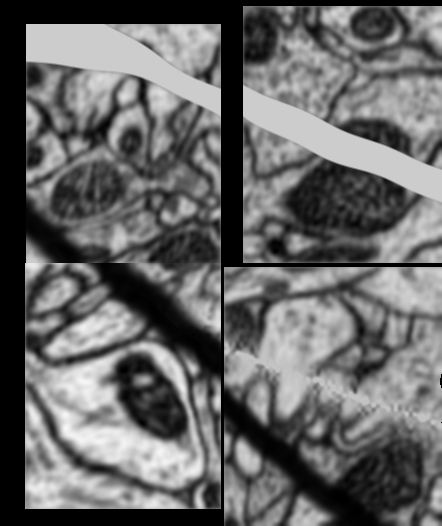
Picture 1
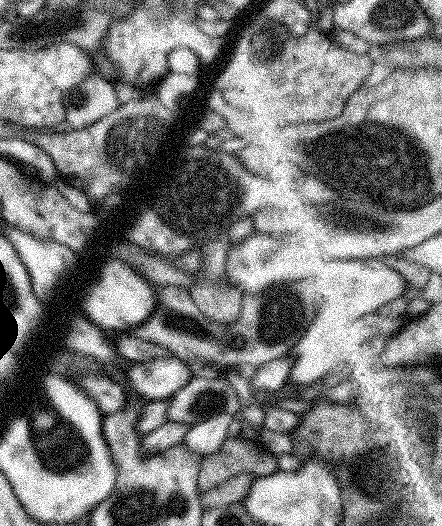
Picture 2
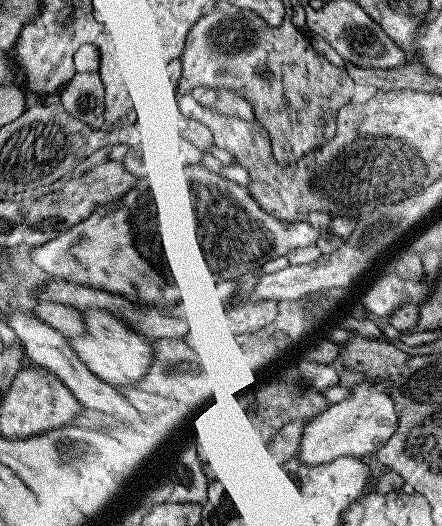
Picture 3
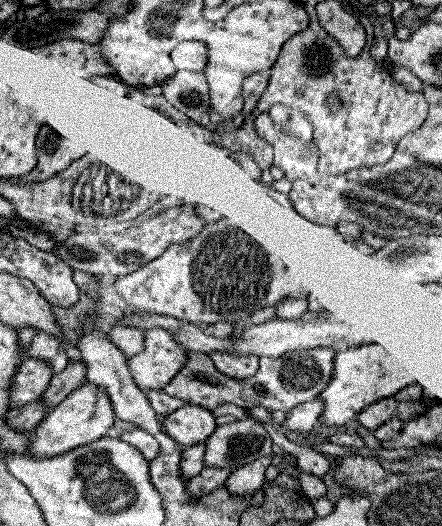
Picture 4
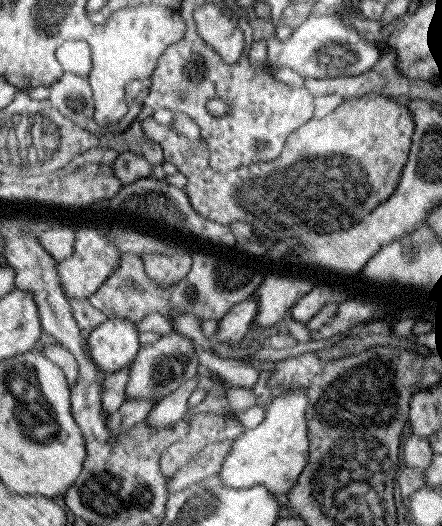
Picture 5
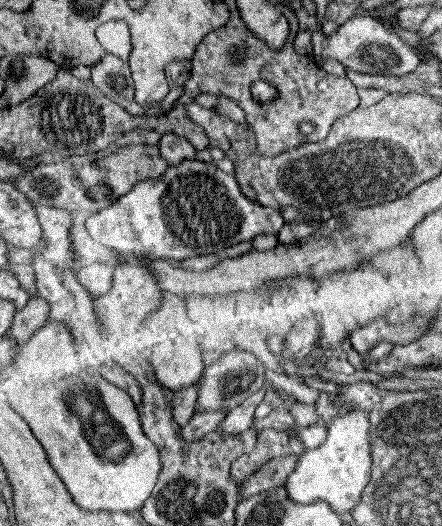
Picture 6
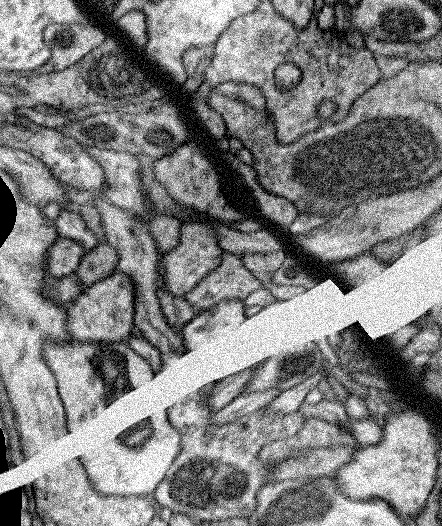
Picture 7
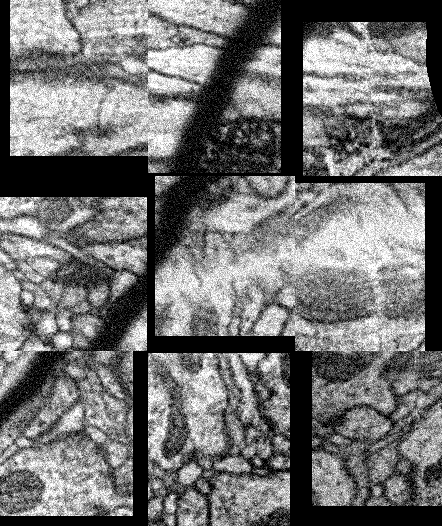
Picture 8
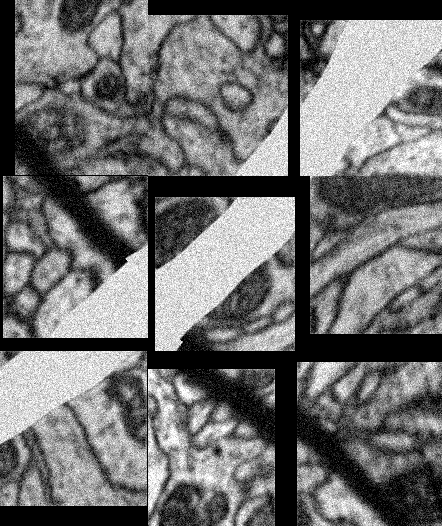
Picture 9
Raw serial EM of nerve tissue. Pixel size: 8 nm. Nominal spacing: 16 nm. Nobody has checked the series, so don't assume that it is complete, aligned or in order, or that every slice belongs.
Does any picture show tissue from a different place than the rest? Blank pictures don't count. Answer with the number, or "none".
8

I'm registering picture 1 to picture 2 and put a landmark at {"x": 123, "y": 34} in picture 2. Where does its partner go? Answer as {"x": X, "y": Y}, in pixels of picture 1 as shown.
{"x": 75, "y": 84}

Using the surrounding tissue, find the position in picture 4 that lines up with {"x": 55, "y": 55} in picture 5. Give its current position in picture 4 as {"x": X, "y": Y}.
{"x": 169, "y": 57}

